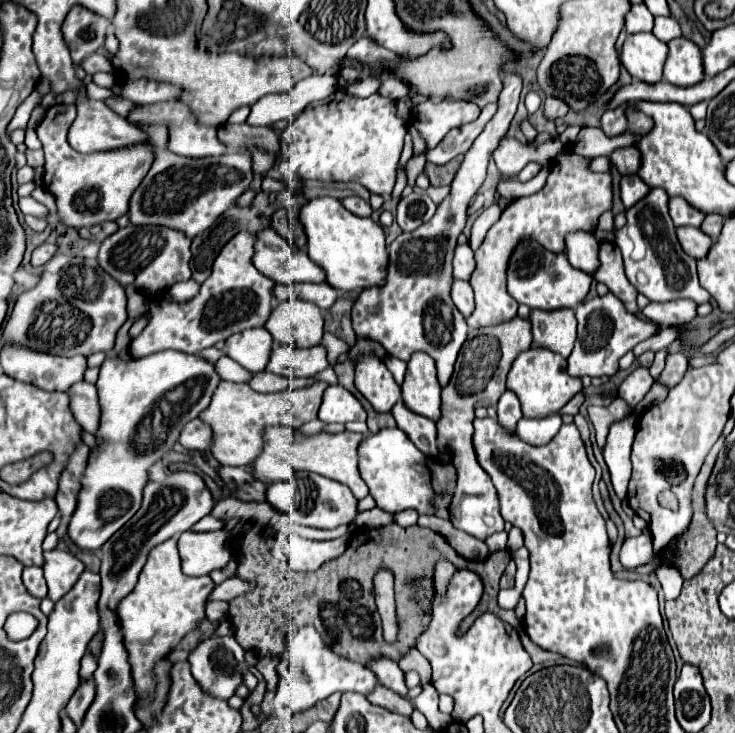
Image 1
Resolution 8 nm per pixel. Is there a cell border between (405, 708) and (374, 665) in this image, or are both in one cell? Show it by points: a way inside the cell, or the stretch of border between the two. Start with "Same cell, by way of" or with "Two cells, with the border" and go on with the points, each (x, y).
Two cells, with the border (379, 683), (382, 686), (385, 686), (386, 688), (393, 690), (394, 692), (396, 692), (396, 694), (399, 694), (403, 697), (407, 697)

